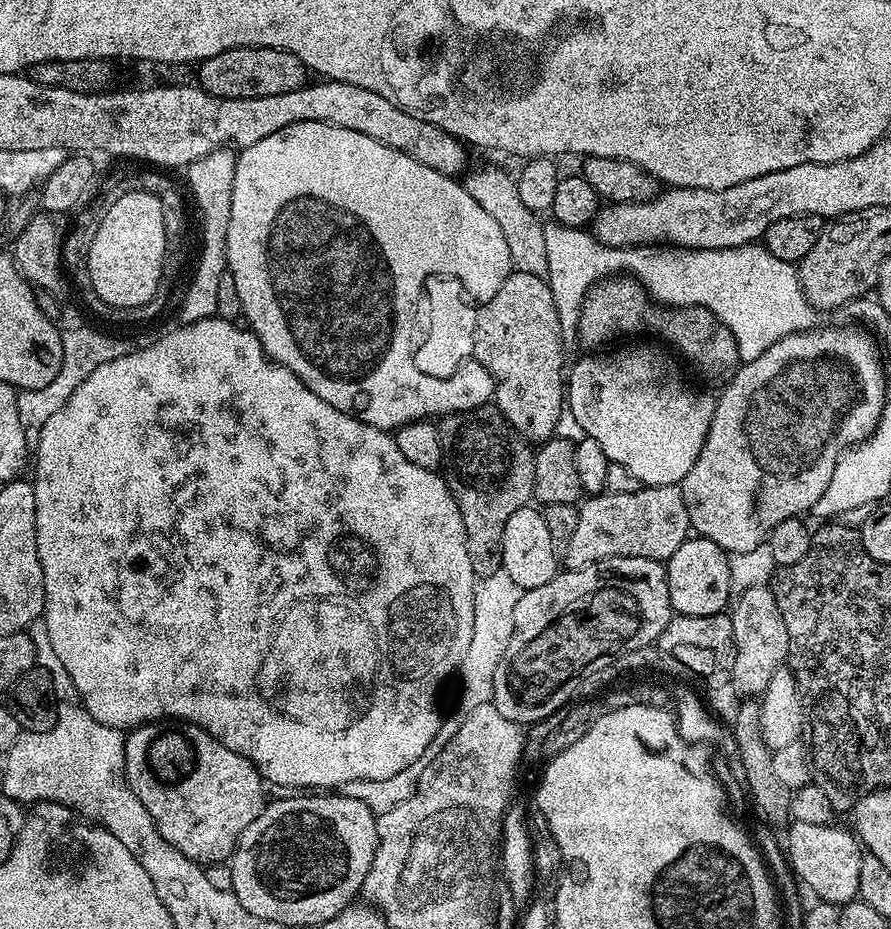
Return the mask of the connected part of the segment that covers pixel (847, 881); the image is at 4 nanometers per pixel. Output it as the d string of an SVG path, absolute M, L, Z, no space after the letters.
M789 823L787 825L786 855L788 863L792 865L792 871L796 874L797 881L805 889L808 887L816 895L817 901L843 906L860 895L858 873L865 853L862 851L859 839L849 829L848 833L846 829L836 827L835 823Z

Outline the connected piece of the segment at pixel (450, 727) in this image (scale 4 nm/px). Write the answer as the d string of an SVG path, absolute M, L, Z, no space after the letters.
M501 566L494 574L479 577L476 581L474 594L474 634L472 635L470 647L463 656L463 661L458 669L460 676L460 698L456 710L441 721L434 741L426 750L426 754L418 760L406 766L394 778L390 779L355 779L353 782L341 784L338 792L346 798L354 798L362 802L374 814L386 813L394 806L410 798L417 788L418 782L426 766L430 764L446 748L446 744L462 730L463 723L478 707L491 703L494 690L494 670L497 669L503 654L509 645L510 638L514 632L515 607L524 590L514 582L514 578L505 572Z

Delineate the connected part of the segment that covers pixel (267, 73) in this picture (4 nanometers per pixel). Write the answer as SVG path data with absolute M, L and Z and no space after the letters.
M231 48L198 64L199 88L222 98L267 98L270 94L290 94L290 90L304 87L309 80L310 73L300 59L281 48Z

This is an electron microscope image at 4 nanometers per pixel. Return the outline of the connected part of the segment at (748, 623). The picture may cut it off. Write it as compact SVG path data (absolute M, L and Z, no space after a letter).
M768 584L756 586L735 597L730 615L736 647L731 691L736 691L740 698L759 698L764 695L766 686L770 686L774 670L785 667L790 650L788 627L786 622L782 622L782 610L778 610L778 602Z

